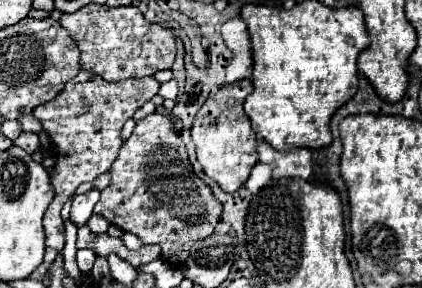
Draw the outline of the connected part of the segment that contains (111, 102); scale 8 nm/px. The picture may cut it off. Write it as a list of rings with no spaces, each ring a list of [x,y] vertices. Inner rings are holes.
[[[80,71],[74,79],[70,79],[64,85],[64,89],[50,103],[42,103],[38,109],[32,111],[32,115],[42,123],[42,129],[54,141],[54,145],[59,145],[58,150],[62,154],[58,155],[54,171],[50,173],[50,185],[54,187],[54,199],[52,199],[52,203],[46,209],[46,215],[44,215],[46,247],[62,251],[62,247],[64,247],[64,221],[60,217],[62,205],[70,199],[70,195],[76,191],[76,187],[80,183],[94,181],[98,175],[102,175],[104,171],[110,169],[110,163],[116,159],[118,149],[122,145],[122,125],[124,125],[124,121],[130,119],[138,107],[142,107],[146,101],[150,101],[158,93],[158,87],[160,87],[160,83],[154,77],[150,77],[150,79],[126,79],[122,83],[106,83],[100,75]]]

